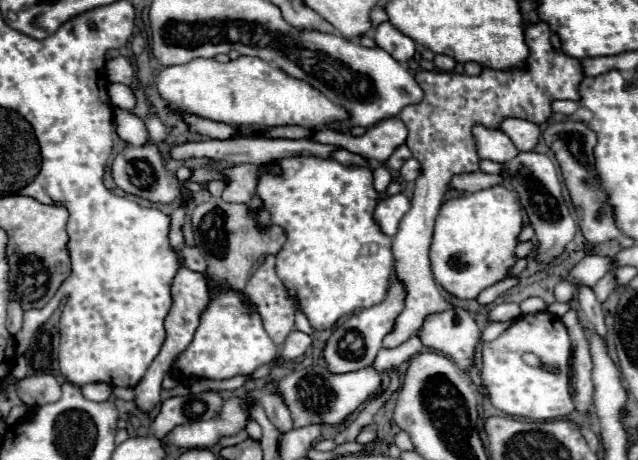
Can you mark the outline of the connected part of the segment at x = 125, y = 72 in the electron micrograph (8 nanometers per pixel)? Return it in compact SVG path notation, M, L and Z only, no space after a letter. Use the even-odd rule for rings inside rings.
M124 56L108 60L106 72L108 72L110 82L120 82L120 84L126 84L126 86L130 86L134 82L134 68L132 68L130 60L124 58Z

